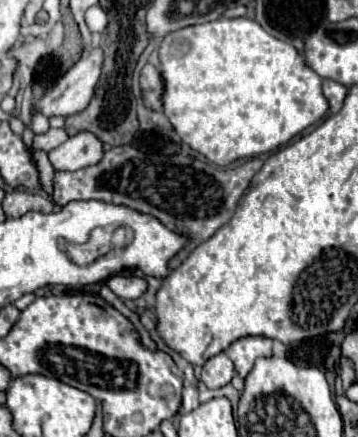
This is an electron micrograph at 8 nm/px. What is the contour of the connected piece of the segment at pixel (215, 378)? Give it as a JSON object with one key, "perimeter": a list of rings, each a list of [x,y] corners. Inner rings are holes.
{"perimeter":[[[219,353],[205,361],[203,371],[201,371],[201,381],[209,389],[219,389],[219,387],[227,385],[233,379],[233,375],[235,375],[233,361],[225,353]]]}

